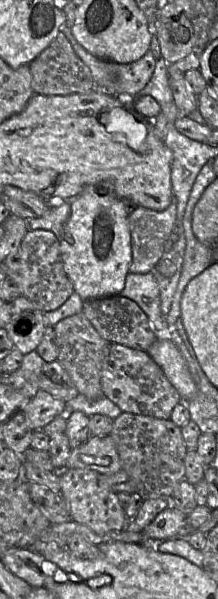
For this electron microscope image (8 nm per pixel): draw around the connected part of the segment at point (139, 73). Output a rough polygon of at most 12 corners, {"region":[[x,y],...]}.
{"region":[[77,42],[75,53],[90,69],[96,91],[132,102],[153,75],[150,48],[134,62],[102,60]]}

